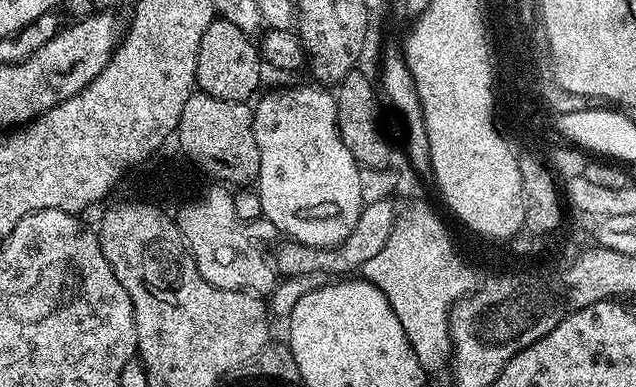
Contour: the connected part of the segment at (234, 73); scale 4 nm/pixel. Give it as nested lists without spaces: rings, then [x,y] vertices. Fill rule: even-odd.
[[[216,18],[204,30],[197,52],[197,89],[218,99],[247,101],[257,88],[264,69],[259,47],[251,41],[249,33],[227,20]]]

